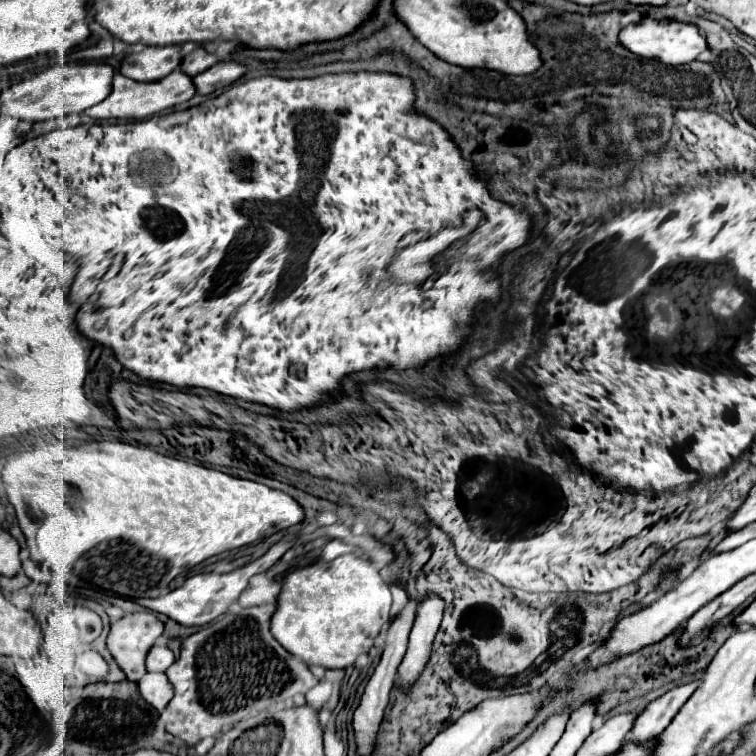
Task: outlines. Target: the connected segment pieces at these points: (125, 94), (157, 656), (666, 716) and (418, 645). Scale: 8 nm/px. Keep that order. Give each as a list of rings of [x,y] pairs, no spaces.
[[[175,69],[171,71],[167,77],[159,79],[159,81],[147,81],[147,83],[141,83],[141,81],[131,81],[129,77],[117,73],[113,77],[113,87],[111,87],[111,93],[105,101],[97,103],[95,107],[87,109],[85,115],[87,117],[93,117],[93,119],[127,119],[127,121],[133,121],[133,119],[147,119],[155,113],[161,113],[165,109],[171,109],[183,101],[189,101],[193,95],[195,95],[195,85],[193,85],[193,79],[183,73],[181,69]]]
[[[153,645],[149,655],[147,655],[147,671],[161,671],[165,673],[167,667],[171,667],[175,663],[175,655],[167,645]]]
[[[691,681],[685,685],[677,685],[671,691],[663,693],[661,697],[653,699],[645,711],[637,717],[635,725],[629,731],[629,739],[633,743],[647,743],[647,739],[653,739],[655,735],[659,735],[661,731],[667,729],[667,725],[671,723],[671,719],[679,713],[679,707],[683,707],[683,703],[691,697],[691,691],[695,691],[699,683]]]
[[[429,595],[417,607],[417,617],[409,635],[409,647],[399,665],[399,685],[403,689],[407,689],[409,683],[415,683],[415,677],[423,671],[441,617],[443,617],[443,601],[437,595]]]

